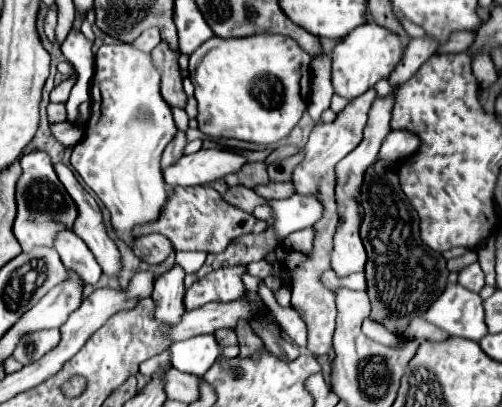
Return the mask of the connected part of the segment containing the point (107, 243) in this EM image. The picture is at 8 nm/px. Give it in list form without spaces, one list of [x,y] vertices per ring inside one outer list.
[[[55,164],[55,172],[57,172],[59,180],[65,184],[65,190],[69,192],[69,196],[75,200],[75,206],[77,206],[77,220],[73,224],[73,232],[89,246],[89,250],[93,252],[93,256],[97,258],[97,262],[101,264],[105,274],[119,276],[119,272],[121,272],[119,250],[117,250],[115,242],[111,238],[107,238],[107,234],[105,234],[103,216],[101,216],[97,202],[79,184],[77,176],[73,174],[73,170],[69,166]]]

